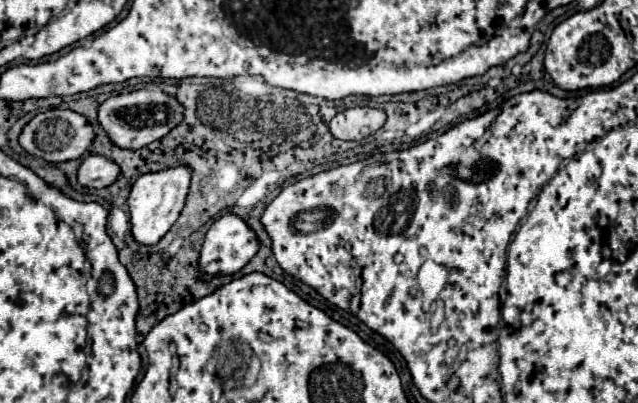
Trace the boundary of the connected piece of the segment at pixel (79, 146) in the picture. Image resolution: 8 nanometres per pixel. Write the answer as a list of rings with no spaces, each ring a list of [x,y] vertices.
[[[53,108],[47,112],[37,114],[25,128],[23,134],[19,136],[19,144],[33,156],[39,156],[47,162],[65,162],[65,160],[75,160],[81,158],[89,146],[95,140],[93,126],[83,114],[77,114],[69,108]]]

